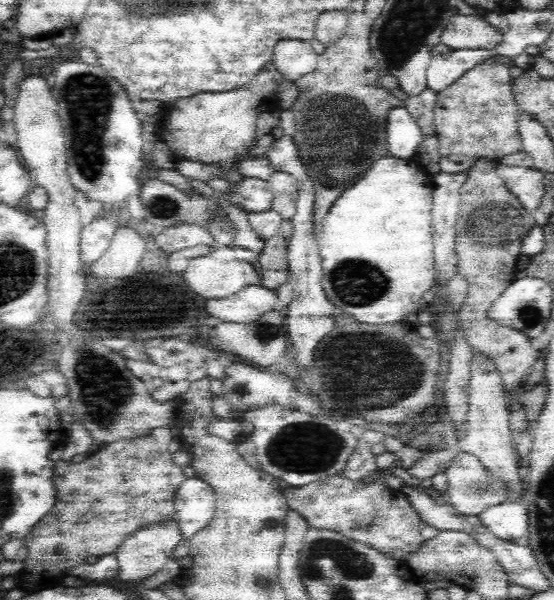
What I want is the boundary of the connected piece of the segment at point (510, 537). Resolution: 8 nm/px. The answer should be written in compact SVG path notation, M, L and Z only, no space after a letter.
M521 499L505 501L501 505L489 507L481 515L483 525L487 525L489 533L499 537L501 541L515 543L527 537L529 531L529 511Z

